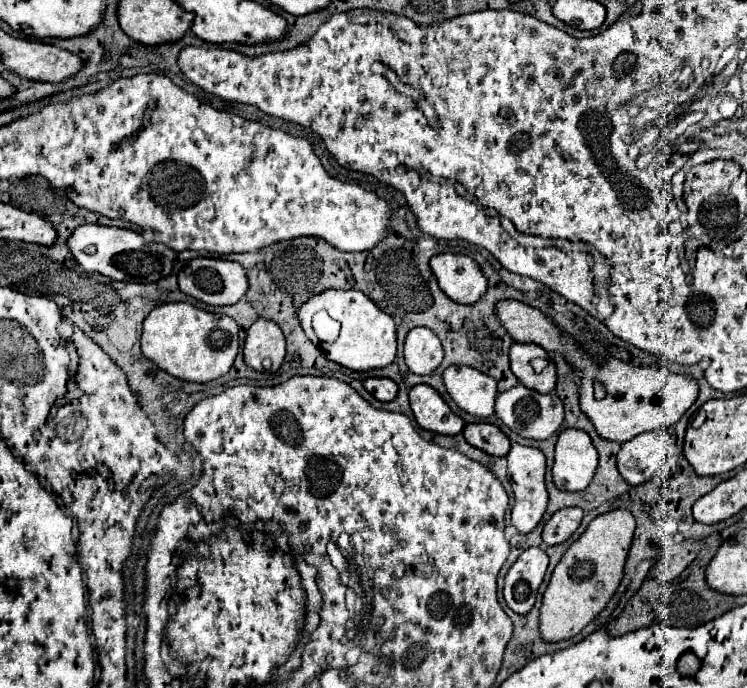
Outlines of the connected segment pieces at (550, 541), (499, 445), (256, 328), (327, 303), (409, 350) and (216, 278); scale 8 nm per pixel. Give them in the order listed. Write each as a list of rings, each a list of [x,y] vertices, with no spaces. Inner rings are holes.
[[[570,507],[564,511],[558,511],[556,515],[552,515],[542,531],[542,539],[546,545],[558,545],[564,543],[580,525],[584,511],[578,507]]]
[[[474,423],[464,427],[464,437],[470,445],[494,457],[504,457],[510,451],[510,439],[492,423]]]
[[[260,317],[248,329],[244,343],[244,363],[256,371],[262,371],[262,359],[272,359],[272,373],[276,373],[286,357],[286,337],[282,329],[272,321]]]
[[[328,289],[316,297],[312,297],[308,303],[304,303],[298,311],[298,319],[306,331],[306,335],[322,347],[326,353],[330,353],[330,359],[350,371],[372,371],[372,369],[382,369],[390,365],[396,357],[396,325],[394,319],[384,313],[370,297],[366,297],[362,291],[350,289],[350,291],[336,291]],[[318,311],[328,311],[332,319],[340,323],[340,335],[334,343],[324,343],[318,341],[312,329],[312,317]]]
[[[414,327],[408,331],[406,345],[404,345],[406,365],[416,375],[432,373],[444,357],[442,343],[436,333],[428,327]]]
[[[198,257],[190,261],[180,273],[178,273],[178,283],[180,291],[204,301],[206,305],[234,305],[238,303],[246,291],[248,291],[248,277],[246,269],[236,263],[236,261],[226,261],[226,259],[214,259],[214,257]]]

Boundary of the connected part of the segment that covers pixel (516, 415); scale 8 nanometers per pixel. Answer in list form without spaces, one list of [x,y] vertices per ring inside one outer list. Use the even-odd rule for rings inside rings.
[[[516,385],[496,397],[496,415],[520,437],[526,439],[548,439],[554,435],[564,421],[564,405],[556,393],[542,395],[524,385]]]

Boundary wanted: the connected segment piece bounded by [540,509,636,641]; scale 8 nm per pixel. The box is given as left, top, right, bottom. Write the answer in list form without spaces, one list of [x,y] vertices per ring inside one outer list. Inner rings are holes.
[[[616,509],[598,515],[578,541],[570,545],[556,565],[540,607],[540,635],[544,641],[562,641],[578,635],[612,599],[622,577],[632,545],[636,521],[630,511]],[[574,567],[574,579],[572,579]],[[598,583],[602,585],[598,589]]]

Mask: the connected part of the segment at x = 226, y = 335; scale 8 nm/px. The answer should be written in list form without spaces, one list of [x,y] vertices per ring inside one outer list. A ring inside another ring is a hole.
[[[164,303],[144,319],[142,351],[178,379],[208,383],[230,371],[238,353],[238,325],[228,315],[208,313],[192,303]]]

